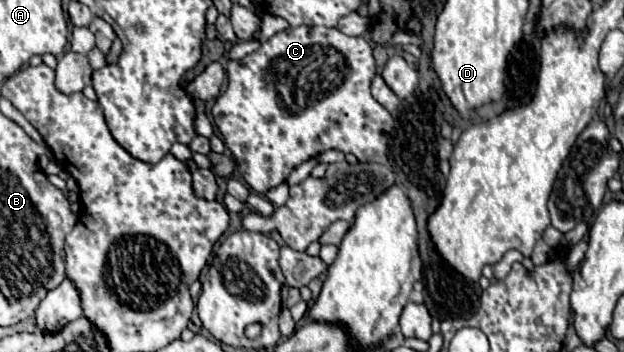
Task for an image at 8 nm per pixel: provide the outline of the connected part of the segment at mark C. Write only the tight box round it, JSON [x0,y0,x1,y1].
[213,25,393,193]

